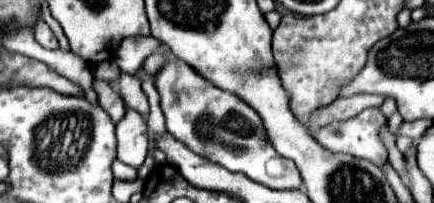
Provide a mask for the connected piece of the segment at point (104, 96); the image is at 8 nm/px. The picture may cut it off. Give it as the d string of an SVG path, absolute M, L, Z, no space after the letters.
M93 79L93 89L99 97L99 105L111 115L111 119L117 123L121 121L121 117L125 115L125 103L123 99L119 97L119 93L115 91L113 85L109 85L107 81L101 81L101 79Z

